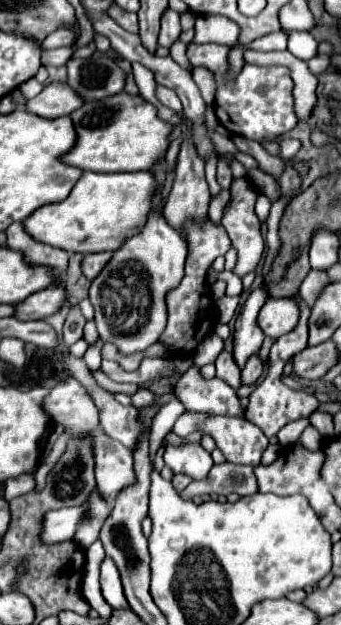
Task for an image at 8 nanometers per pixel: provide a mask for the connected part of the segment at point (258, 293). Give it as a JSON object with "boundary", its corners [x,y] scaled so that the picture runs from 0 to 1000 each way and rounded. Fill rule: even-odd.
{"boundary":[[[765,454],[754,464],[742,464],[730,470],[730,477],[718,480],[695,515],[689,515],[689,557],[683,557],[683,570],[689,579],[713,589],[713,582],[724,579],[724,573],[748,563],[760,563],[765,547],[771,547],[771,528],[754,522],[754,502],[765,496],[765,490],[783,480],[783,458]]]}

